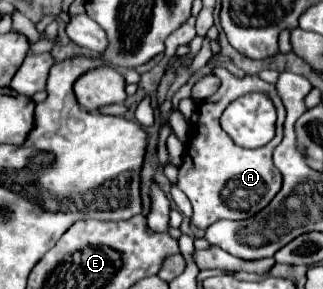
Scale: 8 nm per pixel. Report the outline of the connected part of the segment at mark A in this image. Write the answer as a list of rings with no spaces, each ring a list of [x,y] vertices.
[[[220,66],[214,68],[212,72],[222,80],[222,84],[218,92],[206,100],[206,104],[198,104],[198,122],[190,124],[190,140],[186,146],[186,154],[182,158],[182,166],[178,168],[178,180],[176,180],[176,186],[192,202],[194,208],[192,222],[204,230],[222,218],[244,220],[254,216],[256,212],[260,212],[264,206],[270,204],[270,200],[276,196],[276,192],[282,186],[282,174],[272,164],[274,138],[262,148],[248,150],[236,146],[228,138],[228,134],[220,128],[218,122],[220,114],[232,102],[232,98],[244,96],[248,92],[264,92],[274,102],[274,84],[268,84],[258,76],[248,76],[248,74],[244,78],[238,78]]]

